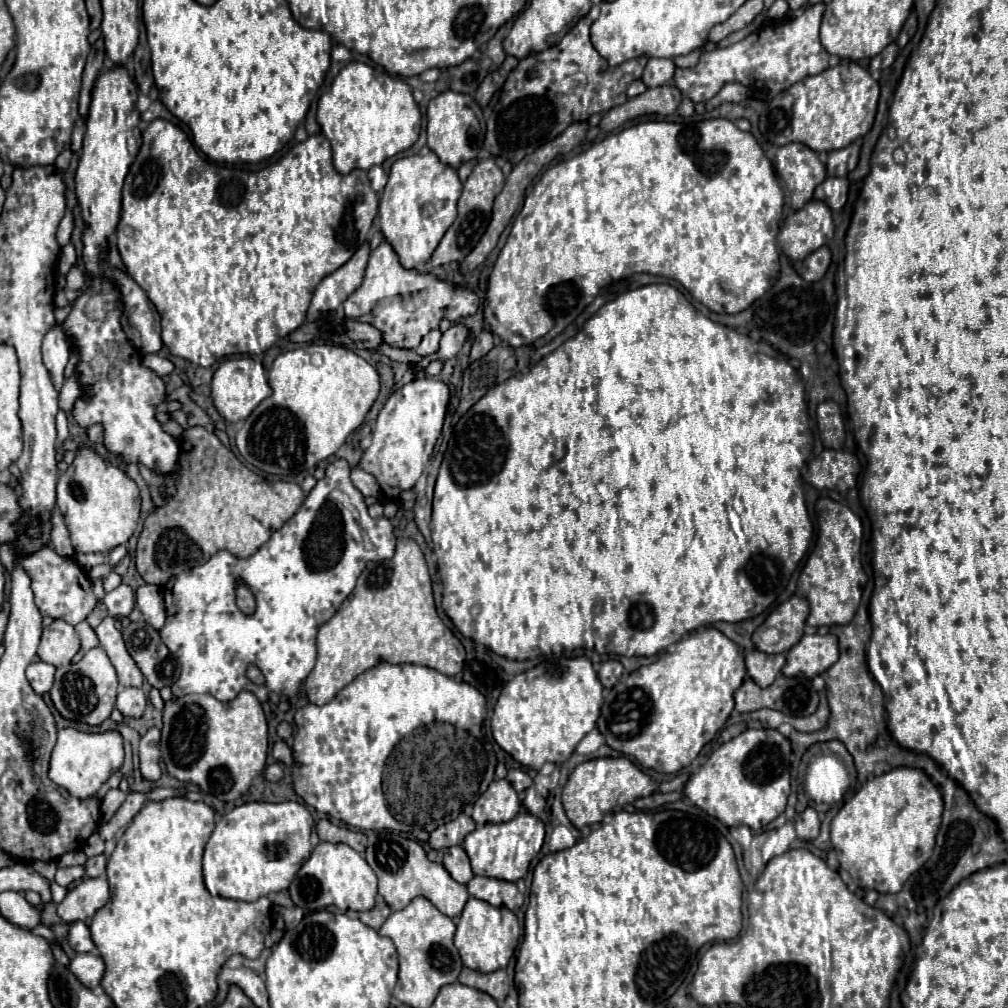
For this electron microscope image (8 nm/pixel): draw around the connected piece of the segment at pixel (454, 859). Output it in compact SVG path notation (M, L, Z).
M460 845L458 847L450 847L446 851L444 867L452 875L452 879L458 881L458 883L468 883L474 877L472 869L470 869L470 859L468 859L464 847L460 847Z

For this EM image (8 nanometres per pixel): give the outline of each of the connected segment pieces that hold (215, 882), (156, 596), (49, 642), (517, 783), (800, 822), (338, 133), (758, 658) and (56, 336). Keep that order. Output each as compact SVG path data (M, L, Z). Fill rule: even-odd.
M296 801L247 802L226 813L214 827L204 851L204 881L212 895L256 901L268 893L288 889L298 867L310 857L314 819Z
M142 585L138 589L138 605L142 607L142 615L144 619L154 627L160 629L166 621L166 609L164 609L164 601L162 601L162 593L160 587L156 585Z
M52 621L42 629L38 657L54 667L68 665L80 649L80 639L72 625L66 621Z
M510 769L506 779L512 783L512 787L514 787L518 793L526 791L526 789L532 785L532 777L530 777L524 769Z
M808 807L804 813L800 813L800 817L796 819L794 825L796 825L796 835L804 841L812 841L820 833L820 817L812 807Z
M360 61L348 63L336 75L330 91L318 101L318 113L316 119L332 145L334 167L342 175L352 169L382 165L388 157L406 151L416 143L422 123L422 115L410 87L404 81Z
M758 649L746 653L746 669L748 669L748 675L760 687L768 687L770 683L774 683L776 675L784 667L784 663L786 663L786 657L782 653L780 655L768 655L768 653L762 653Z
M58 325L52 331L48 331L48 335L44 337L42 355L44 355L44 365L50 373L52 385L60 391L64 385L64 369L70 357L70 345L64 337L64 331Z

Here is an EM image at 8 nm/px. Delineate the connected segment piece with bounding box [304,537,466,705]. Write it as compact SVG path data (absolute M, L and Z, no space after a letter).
M400 537L396 545L396 553L392 559L382 563L368 563L362 575L358 577L358 583L354 591L348 595L348 599L342 603L342 607L336 611L336 615L324 623L318 631L318 659L316 667L308 675L304 689L314 705L326 705L332 701L332 697L344 689L348 683L352 683L354 677L368 671L370 667L378 665L380 661L388 663L414 663L414 665L426 665L432 667L444 675L454 677L462 671L464 665L464 645L460 639L442 623L442 619L436 613L430 574L424 555L414 539Z

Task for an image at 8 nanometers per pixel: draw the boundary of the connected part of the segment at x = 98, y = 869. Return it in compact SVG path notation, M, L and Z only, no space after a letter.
M96 855L90 857L84 865L88 877L104 877L106 875L106 855Z

